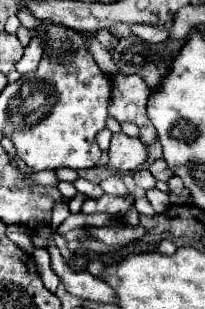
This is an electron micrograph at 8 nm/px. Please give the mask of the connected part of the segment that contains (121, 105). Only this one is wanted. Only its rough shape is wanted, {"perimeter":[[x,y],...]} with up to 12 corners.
{"perimeter":[[141,76],[113,80],[109,114],[135,122],[139,138],[153,144],[155,128],[145,114],[151,90]]}

